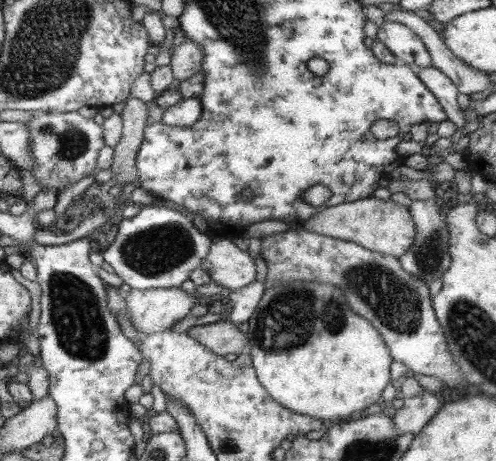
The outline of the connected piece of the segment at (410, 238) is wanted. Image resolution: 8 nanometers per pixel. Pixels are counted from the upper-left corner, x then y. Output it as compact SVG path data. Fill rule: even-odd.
M376 197L361 198L325 208L303 222L302 226L306 230L316 231L318 234L360 243L367 250L393 255L399 260L403 254L412 250L417 236L416 223L413 221L413 215L410 214L408 207L400 205L392 199L384 201Z

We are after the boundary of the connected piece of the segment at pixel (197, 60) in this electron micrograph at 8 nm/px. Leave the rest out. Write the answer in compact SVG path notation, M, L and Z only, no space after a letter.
M179 39L174 45L169 63L176 80L186 80L201 72L201 62L204 53L198 43L190 39Z

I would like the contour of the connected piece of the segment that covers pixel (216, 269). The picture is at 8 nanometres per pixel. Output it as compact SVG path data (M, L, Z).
M215 235L209 255L199 266L222 288L238 290L256 281L255 260L248 252L241 250L229 235Z

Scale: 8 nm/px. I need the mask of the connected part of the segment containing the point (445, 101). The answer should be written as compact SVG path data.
M412 66L413 70L421 77L421 81L441 101L441 106L445 108L448 121L454 123L458 129L464 128L468 122L465 118L465 111L460 108L456 96L458 96L458 87L446 76L433 66L422 68L421 66Z

